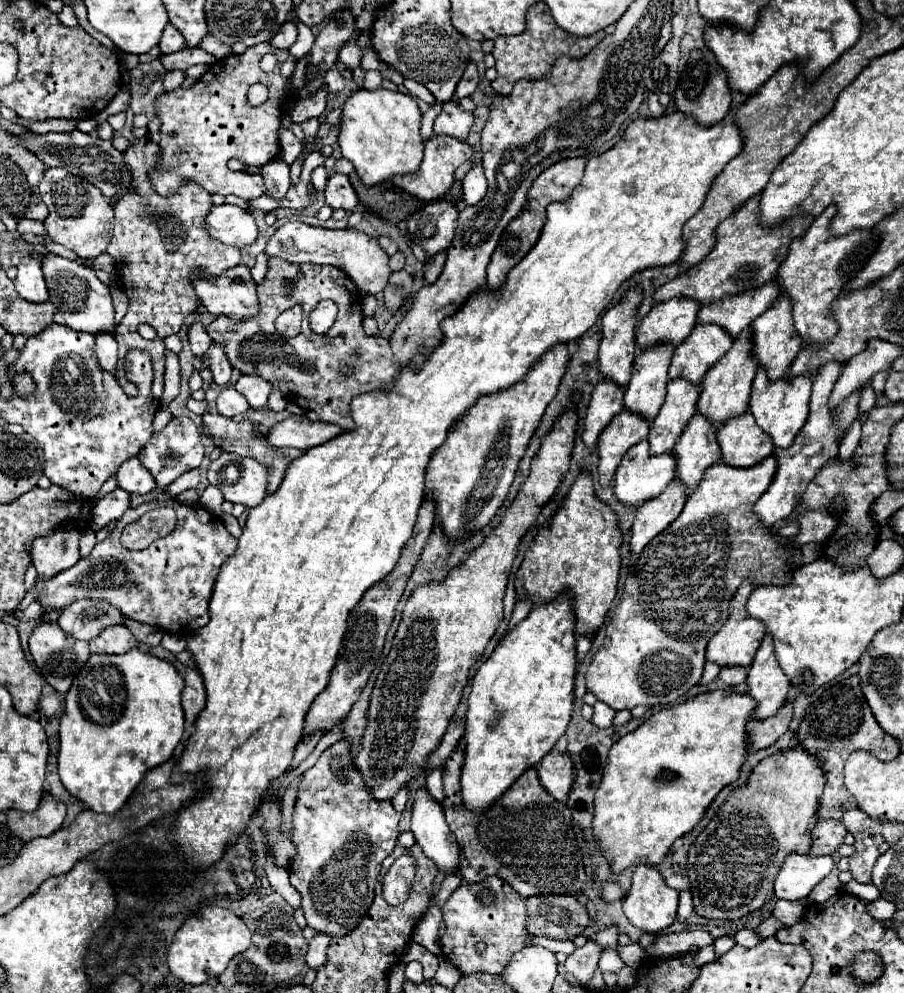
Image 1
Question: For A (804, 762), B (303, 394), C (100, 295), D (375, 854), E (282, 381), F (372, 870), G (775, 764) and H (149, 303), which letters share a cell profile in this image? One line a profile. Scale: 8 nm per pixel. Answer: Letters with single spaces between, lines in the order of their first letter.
A G
B E
C
D F
H

